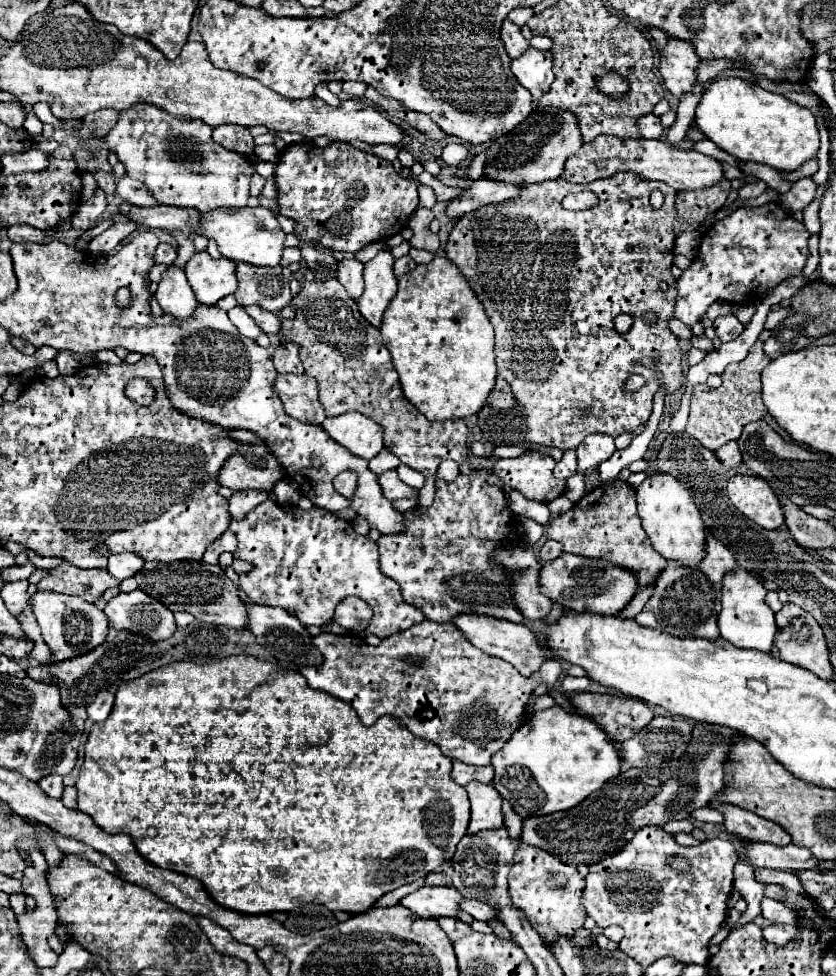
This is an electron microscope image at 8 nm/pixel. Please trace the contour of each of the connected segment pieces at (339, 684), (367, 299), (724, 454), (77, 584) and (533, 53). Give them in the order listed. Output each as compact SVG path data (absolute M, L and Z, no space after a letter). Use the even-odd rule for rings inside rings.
M431 620L413 624L407 632L397 632L395 636L381 640L379 646L369 646L355 634L337 636L327 632L315 636L315 646L323 654L323 664L301 668L301 674L307 678L311 688L323 690L351 704L365 726L373 726L377 718L391 714L399 718L401 724L407 726L417 738L437 744L451 760L461 760L473 766L491 764L491 756L501 750L515 732L517 720L525 714L531 692L541 683L555 684L563 673L557 660L547 660L533 676L525 678L509 662L497 660L495 656L475 648L463 632L455 628L455 624L433 624ZM409 656L417 656L417 662L411 662Z
M383 248L377 252L373 260L365 264L363 278L365 278L365 292L357 300L359 312L373 324L381 324L381 316L391 302L391 298L397 294L397 278L393 272L393 254L389 248Z
M727 442L727 444L723 444L723 448L719 448L715 454L717 454L717 458L719 458L725 466L729 466L729 468L741 464L741 454L739 454L737 442Z
M61 562L57 568L51 570L47 578L43 578L37 584L39 590L73 594L89 602L95 602L111 586L119 586L119 582L105 568L85 570L85 568L75 568L73 564L67 562Z
M529 48L523 56L511 60L515 78L531 92L533 100L539 100L545 92L549 92L553 82L551 66L551 52L539 52L535 48Z

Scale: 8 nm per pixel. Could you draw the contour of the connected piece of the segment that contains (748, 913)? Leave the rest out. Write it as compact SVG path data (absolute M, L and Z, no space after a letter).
M737 862L735 864L735 890L741 894L741 898L747 902L747 910L743 912L741 920L737 924L747 924L747 922L753 922L753 918L757 914L761 914L761 900L765 898L763 892L767 888L767 884L759 882L755 878L755 868L749 866L747 862Z

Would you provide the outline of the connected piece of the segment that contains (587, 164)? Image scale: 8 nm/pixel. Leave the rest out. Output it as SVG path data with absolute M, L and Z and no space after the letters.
M597 136L593 142L583 144L579 152L575 152L565 166L561 178L567 182L593 182L595 178L607 178L615 172L635 172L641 178L663 180L675 190L703 190L717 184L725 178L725 170L721 162L715 158L703 156L697 150L681 150L663 140L647 140L647 138L615 138L615 136Z

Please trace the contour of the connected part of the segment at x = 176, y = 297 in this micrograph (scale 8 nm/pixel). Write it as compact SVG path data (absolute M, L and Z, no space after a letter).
M169 266L167 272L163 274L159 288L155 292L155 298L157 298L159 306L163 308L163 312L167 316L173 316L175 320L191 318L199 304L195 300L195 292L191 292L185 272L175 266Z

